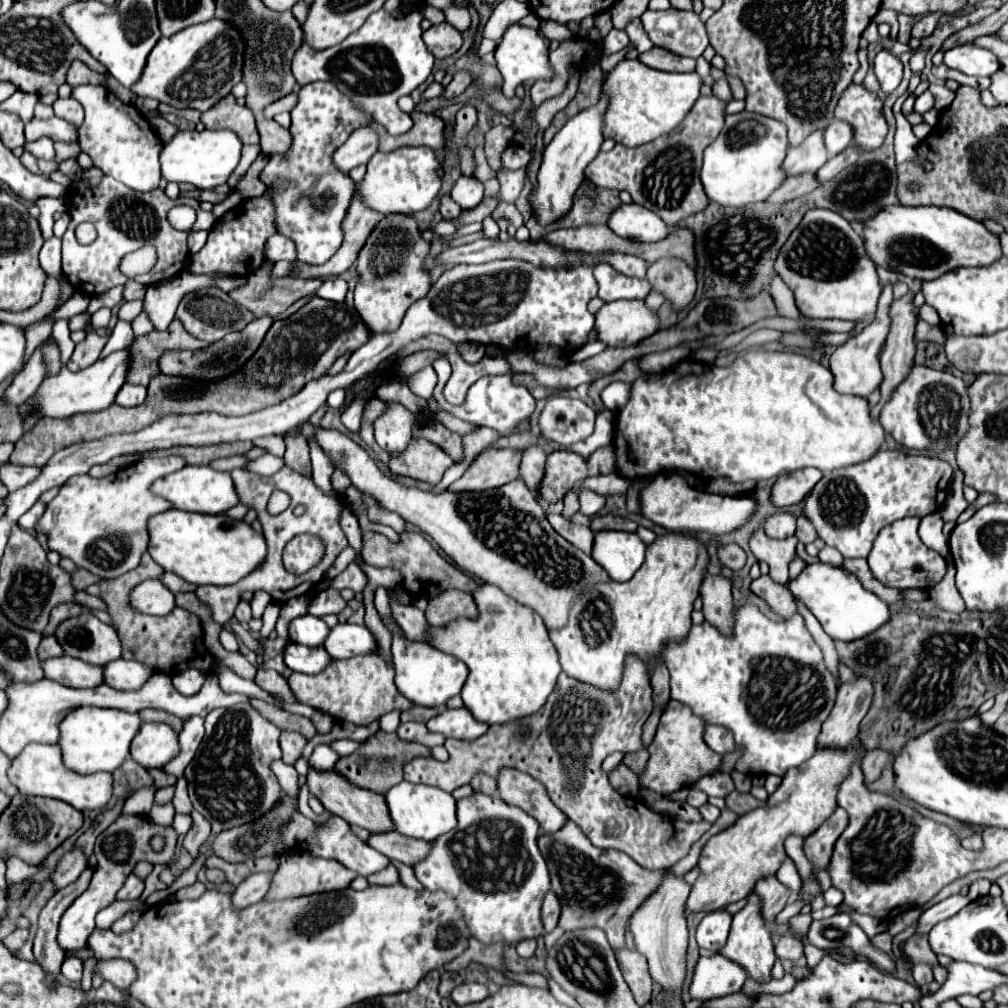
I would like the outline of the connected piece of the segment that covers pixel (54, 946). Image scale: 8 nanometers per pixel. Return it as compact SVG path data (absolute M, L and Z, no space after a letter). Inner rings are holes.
M87 868L73 884L61 888L41 910L39 916L39 930L33 940L33 954L35 960L43 966L43 970L49 974L49 982L57 982L61 964L65 958L63 948L57 944L57 926L63 916L63 912L73 904L73 900L89 886L91 880L91 868Z

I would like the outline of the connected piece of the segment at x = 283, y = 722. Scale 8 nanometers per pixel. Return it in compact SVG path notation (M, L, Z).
M251 700L251 706L253 706L265 720L269 720L271 724L275 724L279 730L299 732L299 734L303 734L305 738L317 734L317 730L315 730L315 726L311 724L311 720L307 720L307 718L303 718L303 716L291 714L291 712L287 712L287 710L271 708L271 704L265 704L265 702L259 702L259 700Z

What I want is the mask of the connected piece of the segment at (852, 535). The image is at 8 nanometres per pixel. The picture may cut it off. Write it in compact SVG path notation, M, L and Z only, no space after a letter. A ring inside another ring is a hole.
M881 450L867 462L825 474L805 500L805 514L815 524L817 534L825 540L825 544L837 548L843 554L843 558L867 558L875 536L887 524L907 516L923 518L927 514L937 512L939 506L945 502L945 484L949 484L952 475L953 468L945 460L917 456L917 454L903 454L899 450Z

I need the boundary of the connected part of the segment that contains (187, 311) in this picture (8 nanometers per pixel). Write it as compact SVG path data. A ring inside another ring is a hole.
M207 288L193 292L191 296L185 296L177 308L177 318L183 322L187 332L191 332L195 338L205 342L215 342L227 336L229 332L243 330L251 320L255 320L255 314L249 312L245 306L237 306L223 290Z

